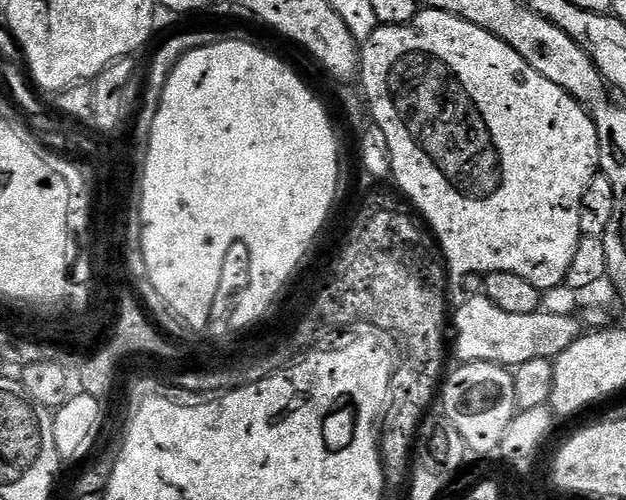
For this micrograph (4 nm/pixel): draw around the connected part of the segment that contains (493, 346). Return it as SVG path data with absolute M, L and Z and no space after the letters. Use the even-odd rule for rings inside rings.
M469 297L457 309L457 318L452 318L451 325L457 328L457 361L464 363L495 363L506 367L516 367L531 363L531 359L555 359L571 343L583 336L583 325L580 320L568 317L565 313L512 313L501 305L496 305L489 297Z

